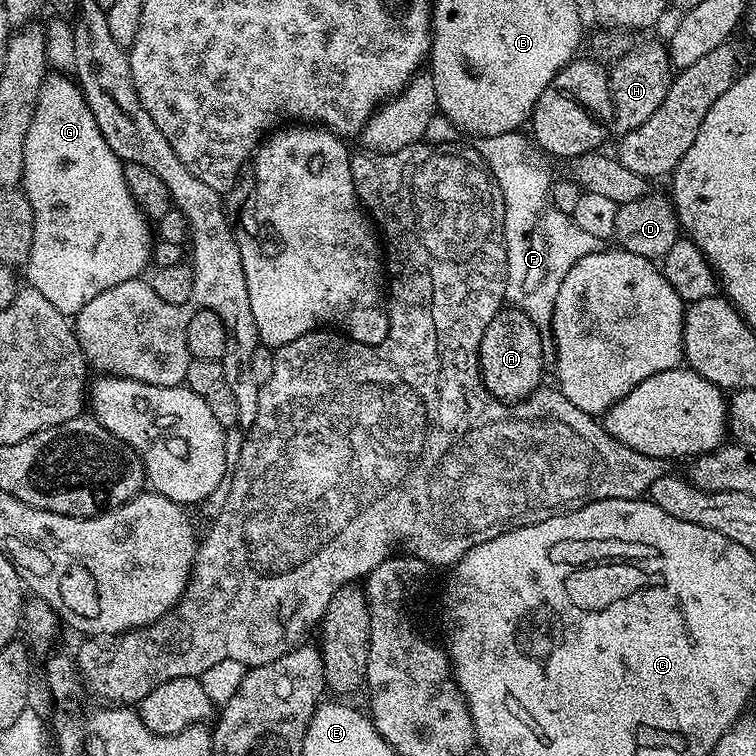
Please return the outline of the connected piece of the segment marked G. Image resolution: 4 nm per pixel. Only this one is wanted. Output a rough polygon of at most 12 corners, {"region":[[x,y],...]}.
{"region":[[84,91],[26,132],[27,283],[62,315],[154,247]]}

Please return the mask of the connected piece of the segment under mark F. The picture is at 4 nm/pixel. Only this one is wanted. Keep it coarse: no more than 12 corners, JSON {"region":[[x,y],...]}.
{"region":[[523,131],[477,136],[504,195],[504,299],[551,329],[570,266],[606,242],[544,208]]}

